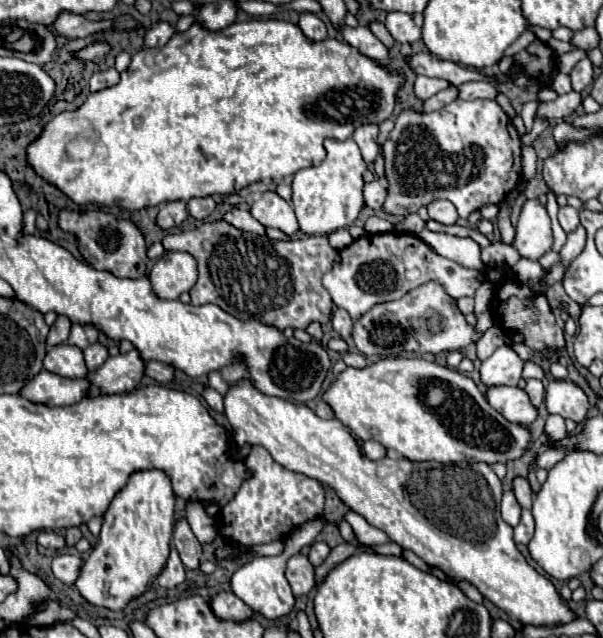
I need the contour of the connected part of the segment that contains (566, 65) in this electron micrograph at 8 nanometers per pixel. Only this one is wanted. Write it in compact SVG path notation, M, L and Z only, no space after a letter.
M573 50L573 52L567 52L567 54L559 56L559 68L561 68L561 72L569 74L569 72L573 70L573 66L575 66L581 58L585 58L585 56L587 56L585 50Z

